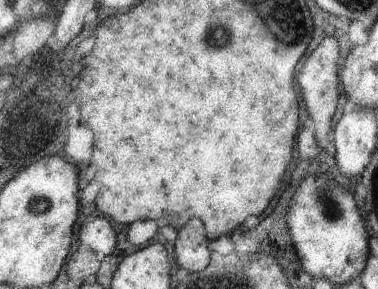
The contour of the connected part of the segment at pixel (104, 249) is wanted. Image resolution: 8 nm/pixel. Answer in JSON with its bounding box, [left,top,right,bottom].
[79,218,119,256]

